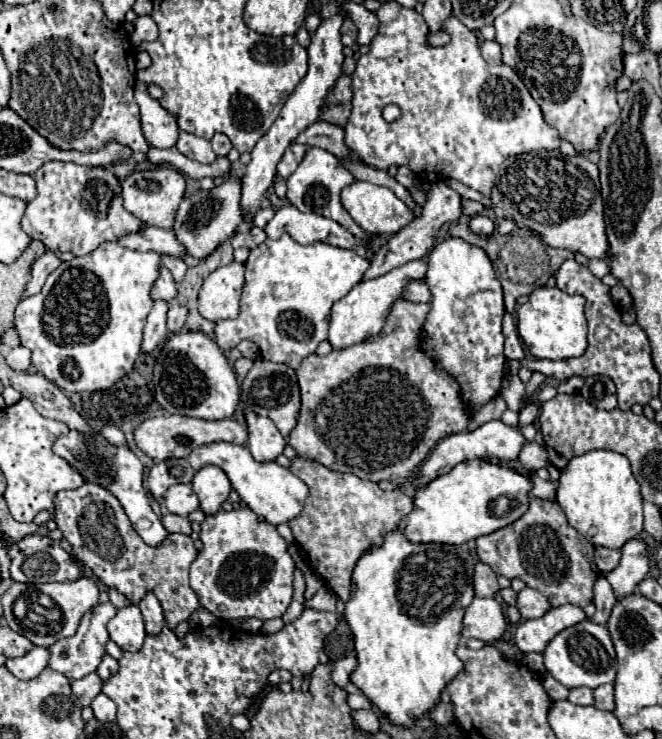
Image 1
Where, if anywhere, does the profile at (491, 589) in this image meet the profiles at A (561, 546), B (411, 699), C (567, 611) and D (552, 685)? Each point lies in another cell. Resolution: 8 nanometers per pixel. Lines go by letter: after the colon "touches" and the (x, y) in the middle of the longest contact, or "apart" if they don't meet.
A: touches (488, 565)
B: touches (472, 578)
C: apart
D: apart

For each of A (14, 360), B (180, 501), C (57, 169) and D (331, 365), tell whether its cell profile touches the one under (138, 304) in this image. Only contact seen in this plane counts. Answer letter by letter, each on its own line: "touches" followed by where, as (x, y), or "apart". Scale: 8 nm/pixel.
A: touches (31, 353)
B: apart
C: touches (96, 248)
D: apart

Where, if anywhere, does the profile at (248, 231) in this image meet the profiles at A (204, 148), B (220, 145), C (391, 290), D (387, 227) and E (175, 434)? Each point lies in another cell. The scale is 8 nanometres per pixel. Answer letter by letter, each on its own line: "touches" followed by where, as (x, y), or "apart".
A: apart
B: apart
C: apart
D: apart
E: apart

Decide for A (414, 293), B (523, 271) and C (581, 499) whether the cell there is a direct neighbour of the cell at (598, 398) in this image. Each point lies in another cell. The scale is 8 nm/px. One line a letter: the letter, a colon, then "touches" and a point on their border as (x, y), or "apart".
A: apart
B: apart
C: apart

